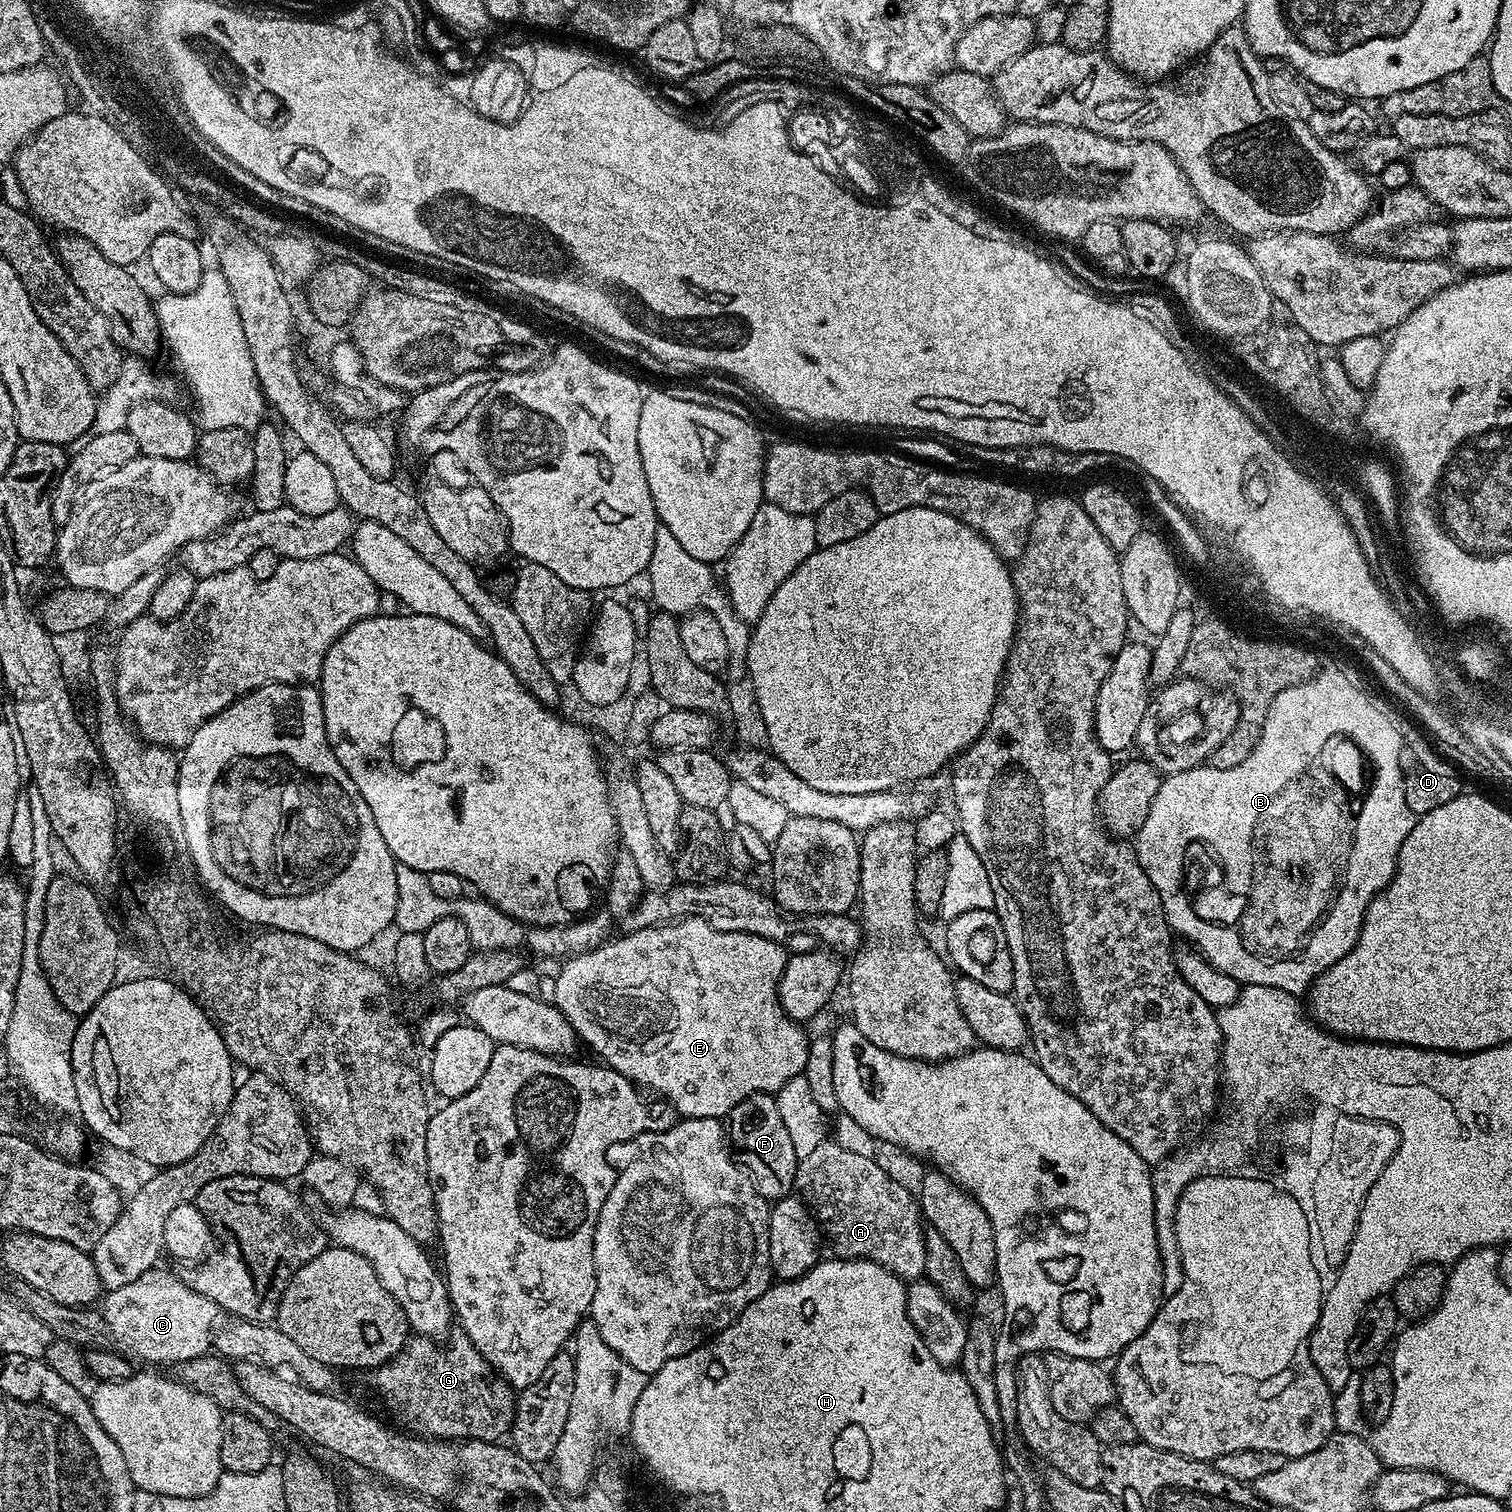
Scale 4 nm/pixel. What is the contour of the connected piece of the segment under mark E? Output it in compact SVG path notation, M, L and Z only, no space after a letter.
M690 916L687 918L681 918L675 922L669 922L666 924L655 924L652 928L643 928L637 932L624 932L620 934L620 937L615 940L615 938L609 939L607 942L603 942L597 948L592 948L586 952L580 952L576 955L571 955L563 961L564 964L560 968L560 973L555 973L556 985L554 986L554 998L556 1009L560 1012L566 1014L566 1018L570 1022L573 1029L576 1031L577 1037L581 1041L584 1040L601 1056L603 1063L607 1067L613 1068L618 1074L622 1074L626 1079L632 1081L633 1084L639 1086L641 1089L647 1090L652 1094L659 1094L667 1103L671 1104L673 1109L681 1117L687 1118L693 1116L694 1118L714 1118L715 1120L720 1120L721 1118L727 1117L730 1110L734 1110L734 1106L738 1106L738 1102L742 1102L750 1094L755 1092L766 1092L769 1094L775 1094L780 1091L782 1086L786 1086L786 1082L790 1082L790 1078L801 1075L803 1073L804 1067L806 1066L806 1058L808 1057L808 1041L810 1039L809 1033L804 1033L799 1023L792 1020L785 1012L784 1008L780 1004L780 979L784 973L784 968L788 965L789 953L786 951L784 945L775 944L773 940L767 940L762 938L758 934L746 934L745 932L723 932L718 930L714 926L710 926L708 921L698 917Z

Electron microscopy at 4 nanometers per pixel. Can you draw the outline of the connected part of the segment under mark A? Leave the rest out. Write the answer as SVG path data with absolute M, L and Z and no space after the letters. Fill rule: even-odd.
M829 1138L817 1146L796 1166L795 1191L812 1210L821 1233L832 1243L837 1257L846 1260L873 1260L899 1276L905 1282L919 1280L924 1276L926 1246L924 1245L925 1221L920 1215L917 1197L904 1184L899 1184L886 1169L870 1156L842 1150L835 1139Z

